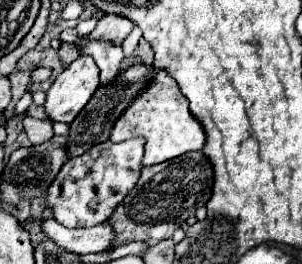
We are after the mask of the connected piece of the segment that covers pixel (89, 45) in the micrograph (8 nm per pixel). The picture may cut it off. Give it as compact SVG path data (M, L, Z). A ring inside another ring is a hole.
M68 28L60 34L62 42L74 44L78 48L80 54L88 54L94 58L94 62L100 68L100 82L108 84L110 80L114 80L118 76L120 62L122 62L122 46L118 44L108 44L106 40L90 40L90 38L82 38L78 36L76 30Z

